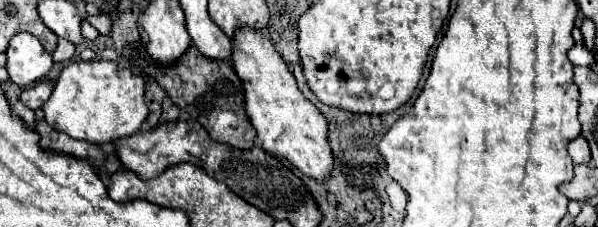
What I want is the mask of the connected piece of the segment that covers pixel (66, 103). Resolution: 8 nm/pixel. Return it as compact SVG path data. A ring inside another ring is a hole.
M110 60L72 62L60 72L48 102L42 106L46 122L72 138L84 138L96 144L132 136L146 120L144 78Z

